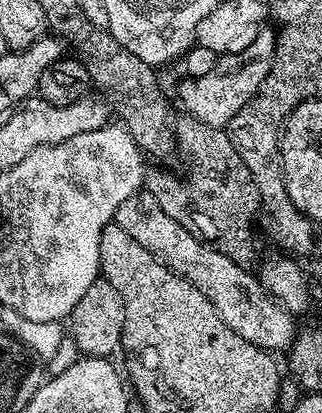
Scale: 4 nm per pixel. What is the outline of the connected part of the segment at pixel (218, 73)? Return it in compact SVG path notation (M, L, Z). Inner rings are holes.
M265 27L258 39L246 47L246 51L217 56L214 67L207 75L184 79L180 85L183 112L215 129L227 127L230 119L234 119L234 115L238 115L238 111L242 111L242 107L246 107L246 103L250 103L250 99L256 96L258 87L262 87L276 55L277 36L275 28Z

